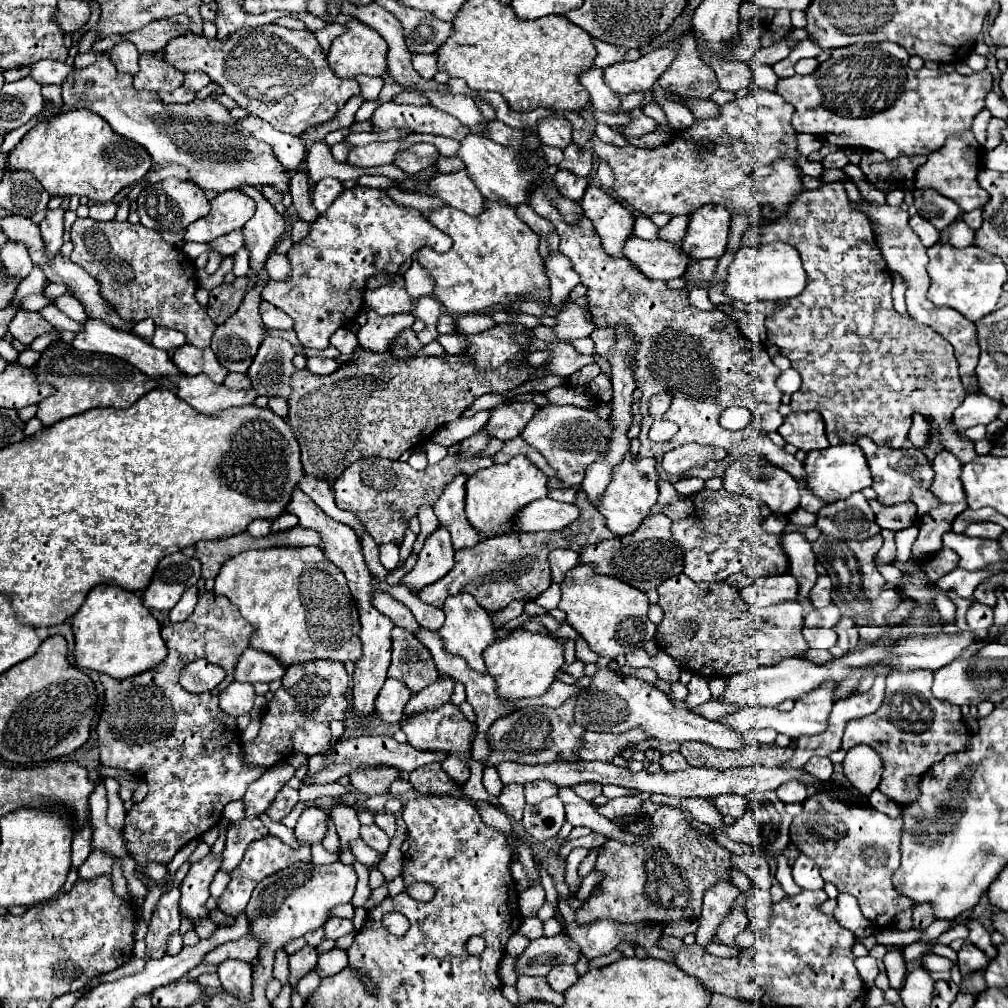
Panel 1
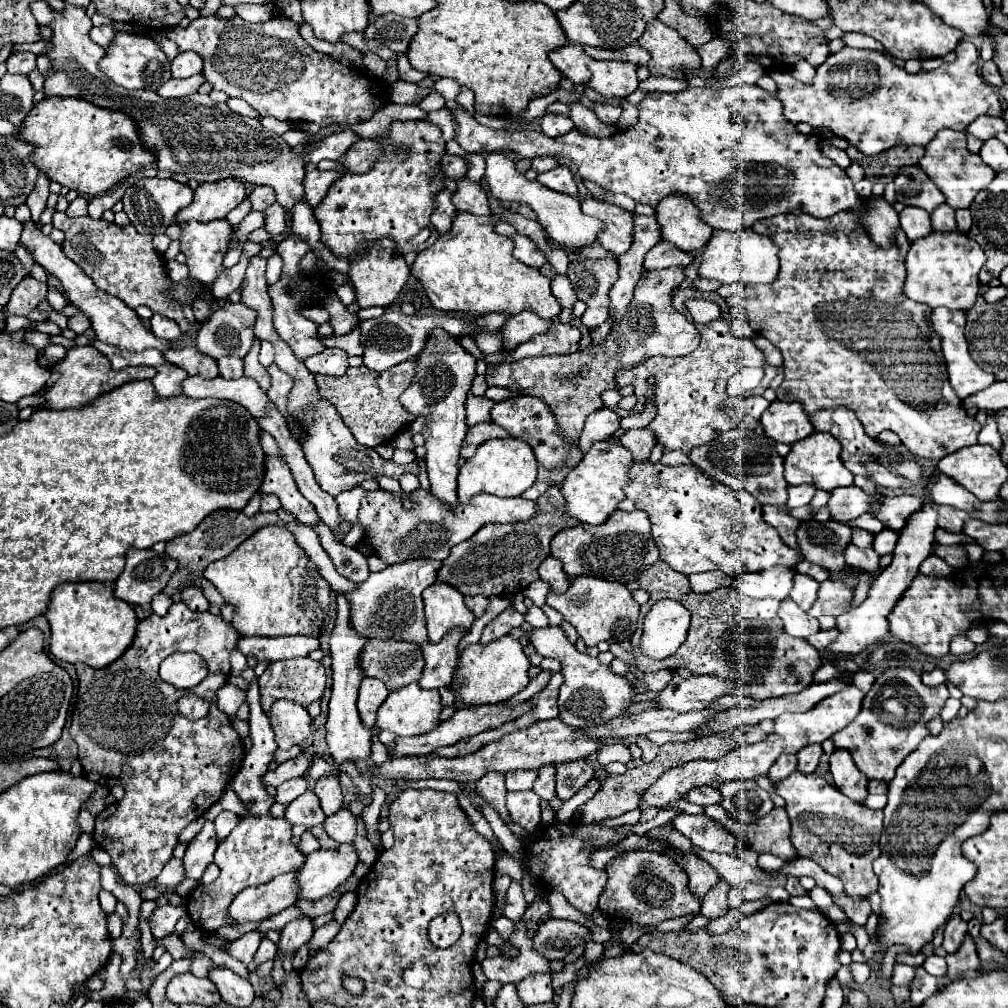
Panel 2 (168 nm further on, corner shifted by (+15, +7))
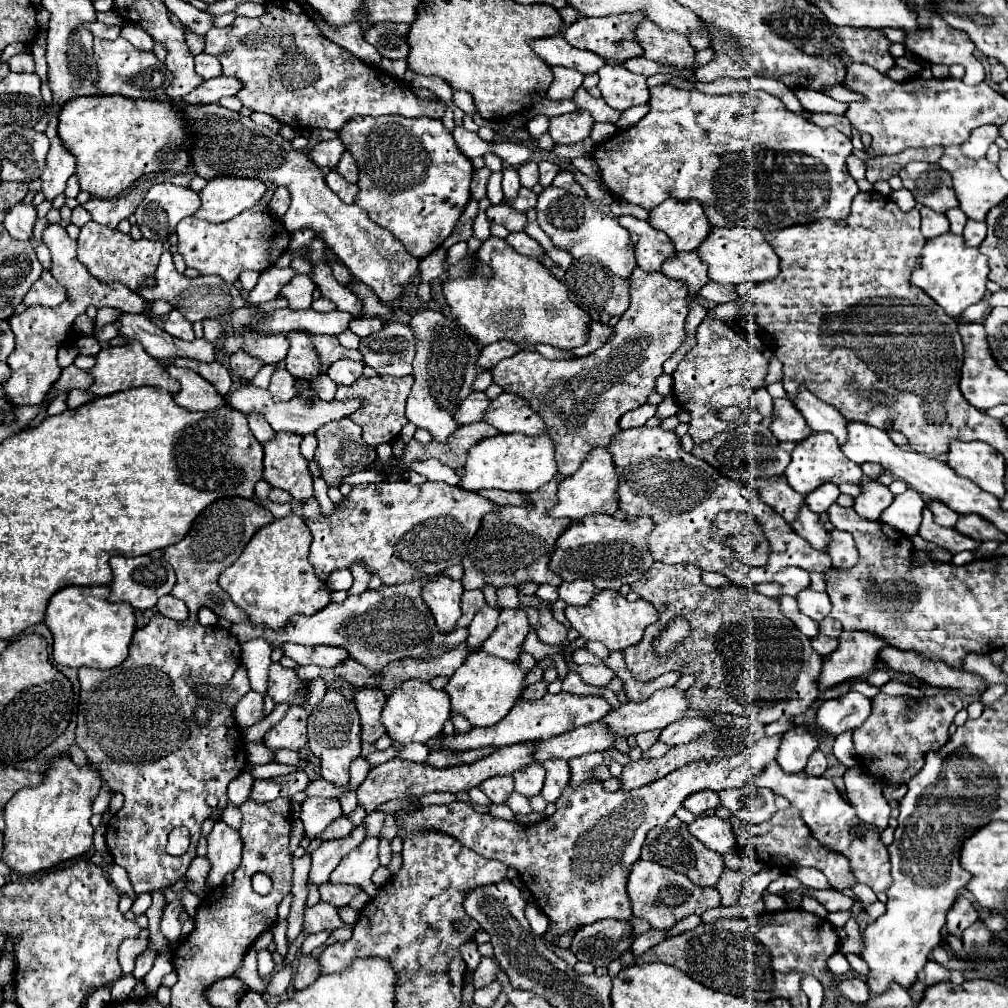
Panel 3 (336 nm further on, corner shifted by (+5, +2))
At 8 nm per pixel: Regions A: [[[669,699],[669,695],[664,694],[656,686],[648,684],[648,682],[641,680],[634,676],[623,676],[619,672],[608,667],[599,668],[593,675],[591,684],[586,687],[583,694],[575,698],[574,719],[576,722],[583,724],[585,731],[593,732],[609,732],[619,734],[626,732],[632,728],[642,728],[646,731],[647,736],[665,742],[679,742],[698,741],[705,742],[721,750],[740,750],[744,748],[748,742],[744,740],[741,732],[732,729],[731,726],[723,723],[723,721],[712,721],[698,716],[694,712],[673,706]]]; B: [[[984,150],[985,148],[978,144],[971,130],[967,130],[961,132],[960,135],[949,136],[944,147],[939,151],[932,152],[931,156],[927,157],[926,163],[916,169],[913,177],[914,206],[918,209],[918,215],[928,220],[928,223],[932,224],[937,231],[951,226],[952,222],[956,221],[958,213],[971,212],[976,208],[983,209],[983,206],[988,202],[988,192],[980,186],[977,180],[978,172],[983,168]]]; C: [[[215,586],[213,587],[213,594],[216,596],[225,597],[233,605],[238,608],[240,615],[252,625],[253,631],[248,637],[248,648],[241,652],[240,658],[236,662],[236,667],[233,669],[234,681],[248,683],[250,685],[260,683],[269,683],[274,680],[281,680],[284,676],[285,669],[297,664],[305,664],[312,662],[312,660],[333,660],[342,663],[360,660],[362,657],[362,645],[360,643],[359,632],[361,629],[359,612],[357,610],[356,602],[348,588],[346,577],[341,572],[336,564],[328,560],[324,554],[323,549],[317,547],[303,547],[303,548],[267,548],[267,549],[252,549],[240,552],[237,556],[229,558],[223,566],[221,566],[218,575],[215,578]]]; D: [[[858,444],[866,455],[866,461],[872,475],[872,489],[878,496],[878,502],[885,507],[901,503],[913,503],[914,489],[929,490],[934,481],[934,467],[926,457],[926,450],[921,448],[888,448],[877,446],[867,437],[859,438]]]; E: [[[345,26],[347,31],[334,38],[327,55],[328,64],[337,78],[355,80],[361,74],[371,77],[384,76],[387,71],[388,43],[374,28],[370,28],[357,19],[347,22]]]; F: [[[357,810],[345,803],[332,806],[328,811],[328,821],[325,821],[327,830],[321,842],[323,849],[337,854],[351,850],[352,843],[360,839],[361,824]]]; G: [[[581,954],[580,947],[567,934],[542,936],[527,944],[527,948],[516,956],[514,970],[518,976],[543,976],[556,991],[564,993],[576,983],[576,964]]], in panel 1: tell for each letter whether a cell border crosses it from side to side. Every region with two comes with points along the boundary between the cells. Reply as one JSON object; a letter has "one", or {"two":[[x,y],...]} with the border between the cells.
{"A":"one","B":{"two":[[914,190],[937,191],[949,198],[961,211]]},"C":{"two":[[249,647],[267,652],[284,669]]},"D":"one","E":"one","F":{"two":[[329,816],[335,826],[338,837],[337,851]]},"G":{"two":[[573,965],[556,965],[546,976]]}}

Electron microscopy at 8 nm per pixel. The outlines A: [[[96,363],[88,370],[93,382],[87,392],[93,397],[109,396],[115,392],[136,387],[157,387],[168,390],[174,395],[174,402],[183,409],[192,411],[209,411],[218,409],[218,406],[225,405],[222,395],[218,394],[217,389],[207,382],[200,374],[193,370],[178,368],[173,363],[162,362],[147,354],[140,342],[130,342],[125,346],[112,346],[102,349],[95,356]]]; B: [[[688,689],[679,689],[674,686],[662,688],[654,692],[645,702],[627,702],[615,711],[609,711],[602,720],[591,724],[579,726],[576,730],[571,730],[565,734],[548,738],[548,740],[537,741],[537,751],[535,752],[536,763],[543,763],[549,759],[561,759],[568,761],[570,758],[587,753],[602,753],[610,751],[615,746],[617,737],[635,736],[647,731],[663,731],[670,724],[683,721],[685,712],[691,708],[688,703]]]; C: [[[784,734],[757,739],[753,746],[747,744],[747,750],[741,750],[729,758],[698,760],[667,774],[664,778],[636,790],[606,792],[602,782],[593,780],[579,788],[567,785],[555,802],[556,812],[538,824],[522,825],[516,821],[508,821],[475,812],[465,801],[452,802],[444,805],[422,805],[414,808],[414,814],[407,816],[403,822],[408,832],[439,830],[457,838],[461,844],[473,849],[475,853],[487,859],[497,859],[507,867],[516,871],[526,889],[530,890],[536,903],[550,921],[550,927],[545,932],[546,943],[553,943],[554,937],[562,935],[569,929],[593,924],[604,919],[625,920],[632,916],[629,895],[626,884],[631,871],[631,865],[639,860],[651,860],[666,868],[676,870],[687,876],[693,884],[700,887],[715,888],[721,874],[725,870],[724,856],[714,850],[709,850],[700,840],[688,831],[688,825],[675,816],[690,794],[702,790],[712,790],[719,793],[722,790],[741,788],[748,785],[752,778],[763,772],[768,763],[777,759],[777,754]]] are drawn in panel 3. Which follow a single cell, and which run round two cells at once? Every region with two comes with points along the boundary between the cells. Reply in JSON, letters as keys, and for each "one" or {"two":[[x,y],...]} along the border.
{"A":{"two":[[165,364],[166,371],[179,384],[179,388],[174,395]]},"B":{"two":[[603,719],[610,728],[618,736]]},"C":{"two":[[674,816],[663,824],[653,827],[646,834],[640,850],[640,858]]}}

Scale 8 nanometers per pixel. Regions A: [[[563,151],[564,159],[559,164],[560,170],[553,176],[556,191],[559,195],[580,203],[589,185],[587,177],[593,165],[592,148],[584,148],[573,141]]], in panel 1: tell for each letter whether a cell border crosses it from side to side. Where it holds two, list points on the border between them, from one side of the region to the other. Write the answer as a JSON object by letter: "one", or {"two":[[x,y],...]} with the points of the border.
{"A":{"two":[[560,169],[568,169],[577,175],[586,177]]}}

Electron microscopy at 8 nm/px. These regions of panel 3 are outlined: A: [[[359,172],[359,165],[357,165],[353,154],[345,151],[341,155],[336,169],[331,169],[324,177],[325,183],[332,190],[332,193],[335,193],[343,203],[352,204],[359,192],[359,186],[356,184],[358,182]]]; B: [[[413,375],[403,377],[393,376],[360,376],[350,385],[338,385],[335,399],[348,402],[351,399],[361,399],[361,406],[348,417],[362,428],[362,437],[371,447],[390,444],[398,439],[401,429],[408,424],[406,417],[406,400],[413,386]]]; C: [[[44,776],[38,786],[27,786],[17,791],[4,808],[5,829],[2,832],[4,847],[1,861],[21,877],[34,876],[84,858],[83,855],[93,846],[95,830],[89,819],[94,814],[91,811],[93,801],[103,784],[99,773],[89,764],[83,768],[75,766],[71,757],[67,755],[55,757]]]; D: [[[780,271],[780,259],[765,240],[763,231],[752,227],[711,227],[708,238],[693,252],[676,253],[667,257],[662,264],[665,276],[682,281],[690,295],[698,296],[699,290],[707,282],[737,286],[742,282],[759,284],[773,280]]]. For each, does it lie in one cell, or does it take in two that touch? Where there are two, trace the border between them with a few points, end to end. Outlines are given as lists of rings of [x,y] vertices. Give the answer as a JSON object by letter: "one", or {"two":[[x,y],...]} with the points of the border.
{"A":{"two":[[336,168],[349,182],[355,183]]},"B":"one","C":"one","D":{"two":[[696,251],[698,258],[706,266],[707,277],[710,280]]}}

